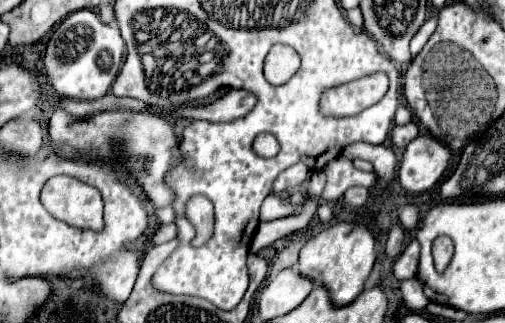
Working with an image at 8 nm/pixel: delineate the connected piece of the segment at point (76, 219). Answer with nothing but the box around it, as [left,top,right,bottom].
[41,176,103,230]

